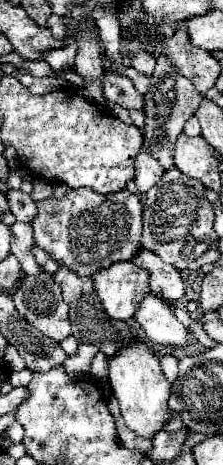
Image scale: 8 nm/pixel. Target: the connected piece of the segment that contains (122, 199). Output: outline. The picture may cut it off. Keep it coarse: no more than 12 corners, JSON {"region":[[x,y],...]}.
{"region":[[126,188],[40,200],[36,244],[92,276],[140,250]]}

